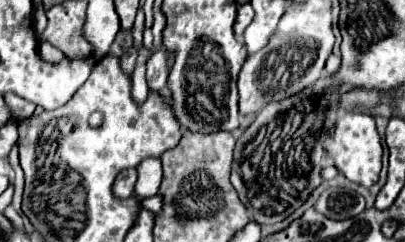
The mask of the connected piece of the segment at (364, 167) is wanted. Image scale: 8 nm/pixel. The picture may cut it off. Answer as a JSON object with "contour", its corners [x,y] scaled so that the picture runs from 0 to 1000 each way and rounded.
{"contour":[[[859,471],[844,496],[830,504],[820,587],[805,603],[810,645],[825,661],[825,686],[840,719],[849,719],[859,744],[916,773],[936,744],[943,698],[946,607],[938,595],[938,562],[923,521],[923,488],[909,471]]]}

